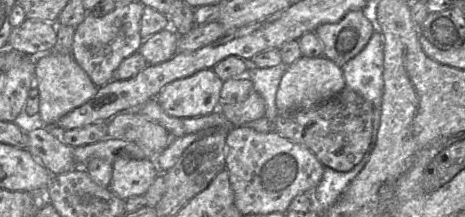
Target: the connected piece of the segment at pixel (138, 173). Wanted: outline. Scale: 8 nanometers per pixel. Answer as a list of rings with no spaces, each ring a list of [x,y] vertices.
[[[118,157],[112,163],[109,189],[120,199],[144,196],[160,174],[155,158],[132,159]]]

